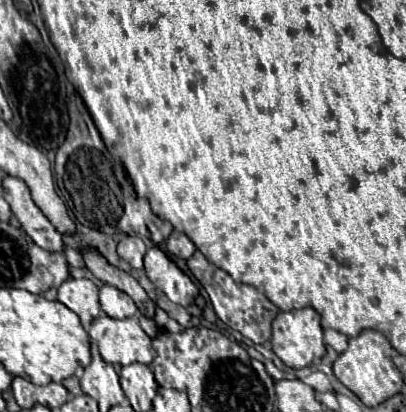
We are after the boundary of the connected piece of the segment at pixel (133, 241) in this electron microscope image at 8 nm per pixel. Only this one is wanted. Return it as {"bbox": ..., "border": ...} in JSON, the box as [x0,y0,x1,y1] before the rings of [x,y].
{"bbox":[117,236,147,268],"border":[[[125,236],[119,246],[117,252],[123,260],[127,260],[133,268],[143,268],[143,256],[147,252],[147,246],[143,244],[143,240],[139,236]]]}

